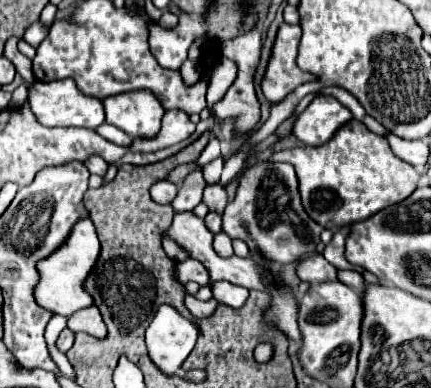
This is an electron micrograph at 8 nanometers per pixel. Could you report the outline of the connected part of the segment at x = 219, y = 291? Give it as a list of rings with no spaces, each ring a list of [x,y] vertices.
[[[212,282],[212,294],[214,294],[214,298],[218,302],[234,306],[234,308],[240,308],[248,298],[248,290],[246,288],[232,286],[232,284],[216,284],[214,286],[214,282]]]

